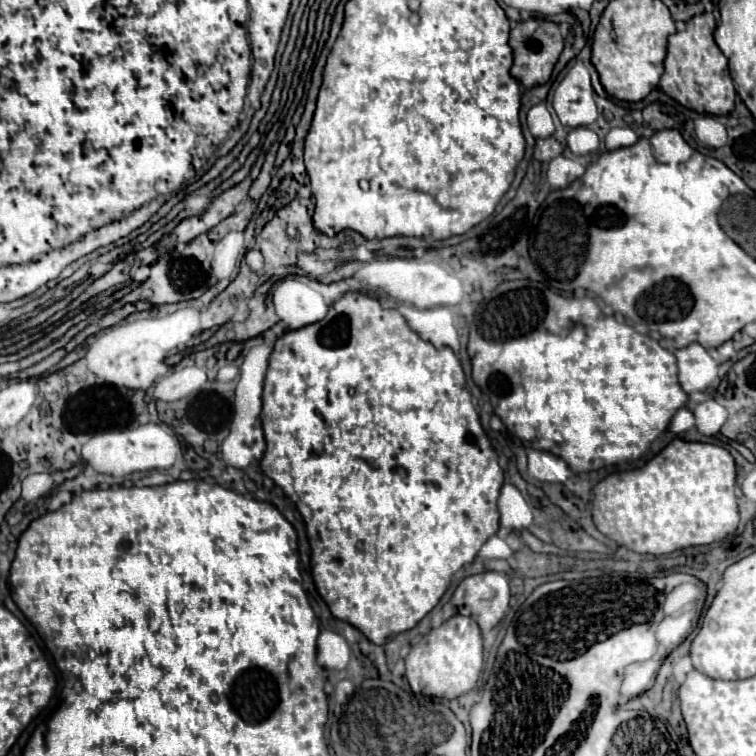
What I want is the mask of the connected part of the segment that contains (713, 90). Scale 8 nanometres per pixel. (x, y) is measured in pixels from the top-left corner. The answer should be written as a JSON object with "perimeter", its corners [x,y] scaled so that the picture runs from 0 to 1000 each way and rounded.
{"perimeter":[[[938,16],[917,21],[909,26],[909,37],[903,42],[893,42],[885,48],[885,66],[880,77],[880,95],[874,101],[874,119],[925,151],[956,153],[964,151],[972,140],[972,116],[962,93],[962,77],[948,61],[946,50],[946,24]]]}

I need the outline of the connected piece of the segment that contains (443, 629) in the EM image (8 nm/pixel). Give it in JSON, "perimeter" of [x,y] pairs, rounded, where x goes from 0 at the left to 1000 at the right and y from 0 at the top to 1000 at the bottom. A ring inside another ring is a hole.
{"perimeter":[[[604,812],[594,817],[544,857],[536,870],[536,884],[536,897],[549,918],[597,926],[620,915],[631,905],[631,897],[639,886],[639,849],[634,828],[620,815]]]}

